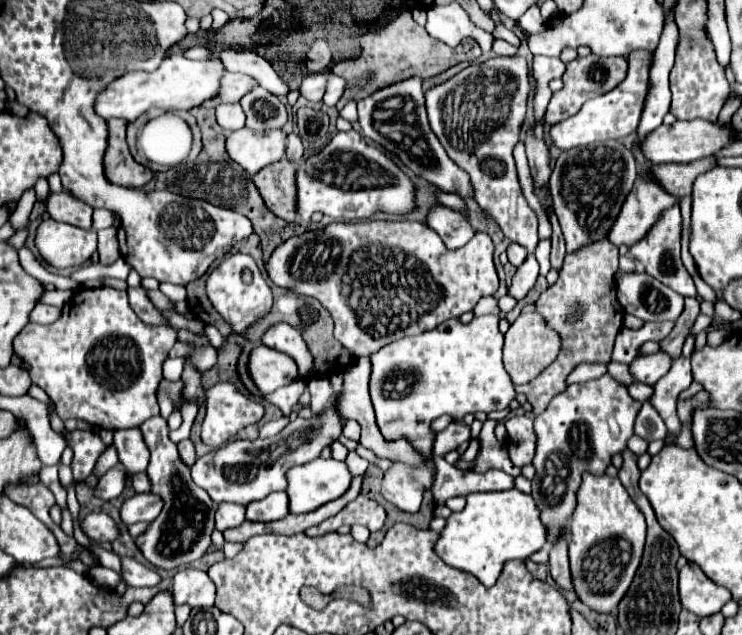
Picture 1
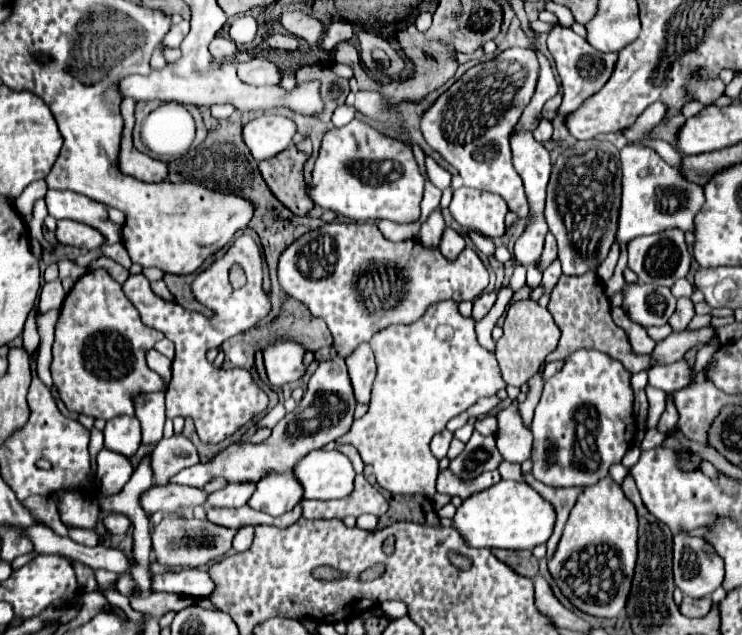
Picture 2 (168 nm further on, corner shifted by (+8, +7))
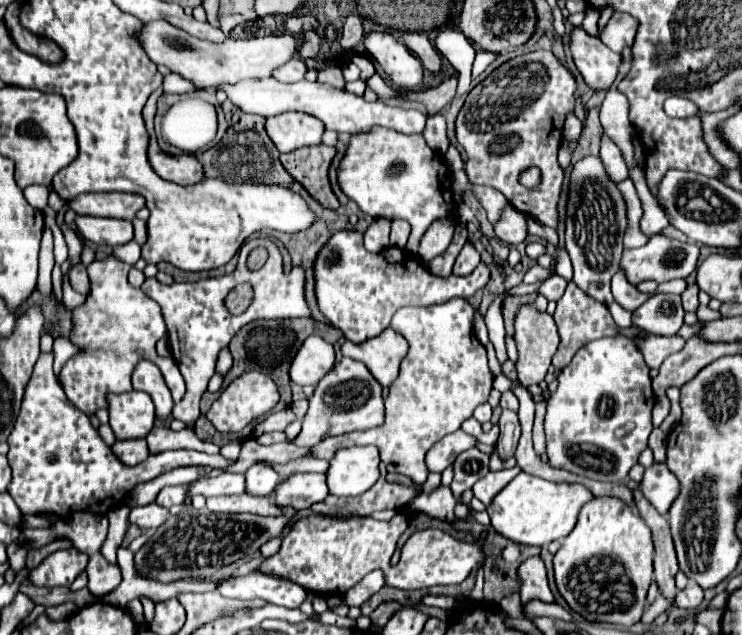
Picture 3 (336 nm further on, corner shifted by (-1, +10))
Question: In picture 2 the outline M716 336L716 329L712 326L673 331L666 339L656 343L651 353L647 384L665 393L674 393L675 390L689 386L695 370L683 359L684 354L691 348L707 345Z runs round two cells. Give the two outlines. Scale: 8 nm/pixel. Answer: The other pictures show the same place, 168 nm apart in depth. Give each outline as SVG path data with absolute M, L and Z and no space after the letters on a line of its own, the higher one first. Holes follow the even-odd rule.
M704 326L696 330L685 329L681 332L673 331L666 339L656 343L651 353L651 366L679 362L683 360L688 350L707 345L716 336L716 329L712 326Z
M684 359L673 364L656 364L647 370L647 384L665 393L674 393L692 383L694 372L693 366Z

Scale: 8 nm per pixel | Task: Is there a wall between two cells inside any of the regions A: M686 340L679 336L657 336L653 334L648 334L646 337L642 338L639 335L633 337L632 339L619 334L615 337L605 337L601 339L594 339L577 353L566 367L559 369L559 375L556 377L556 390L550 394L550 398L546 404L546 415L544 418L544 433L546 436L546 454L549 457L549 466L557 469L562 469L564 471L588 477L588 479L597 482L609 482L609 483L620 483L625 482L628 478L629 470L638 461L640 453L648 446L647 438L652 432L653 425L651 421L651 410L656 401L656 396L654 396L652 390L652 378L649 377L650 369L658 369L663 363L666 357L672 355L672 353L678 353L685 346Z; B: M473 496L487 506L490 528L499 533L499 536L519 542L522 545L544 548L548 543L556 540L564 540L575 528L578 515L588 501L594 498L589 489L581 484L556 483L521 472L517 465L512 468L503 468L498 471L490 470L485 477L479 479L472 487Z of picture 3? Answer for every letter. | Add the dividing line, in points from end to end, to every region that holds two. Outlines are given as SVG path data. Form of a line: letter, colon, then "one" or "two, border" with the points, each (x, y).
A: two, border (632, 339), (634, 346), (650, 368)
B: two, border (520, 473), (503, 488), (488, 505)

